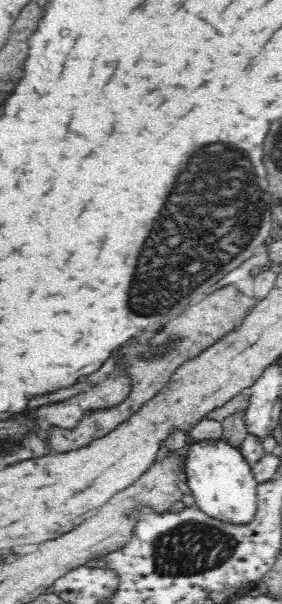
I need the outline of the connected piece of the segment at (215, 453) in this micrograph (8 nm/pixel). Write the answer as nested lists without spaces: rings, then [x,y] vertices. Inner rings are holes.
[[[202,439],[189,441],[185,470],[187,486],[195,499],[195,507],[208,517],[230,525],[248,525],[254,521],[258,509],[258,481],[251,472],[251,466],[242,458],[238,449],[230,447],[225,439],[216,441]]]

